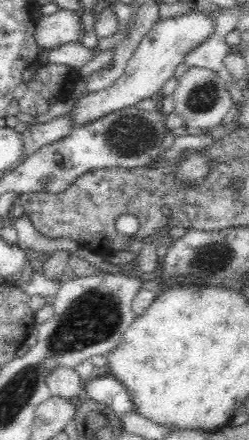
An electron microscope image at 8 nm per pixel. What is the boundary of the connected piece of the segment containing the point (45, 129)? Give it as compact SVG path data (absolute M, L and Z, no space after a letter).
M72 109L69 113L63 113L47 123L29 125L25 131L20 133L23 146L25 146L24 157L26 158L27 155L33 154L49 143L60 141L71 133L73 127L75 125L72 125Z

